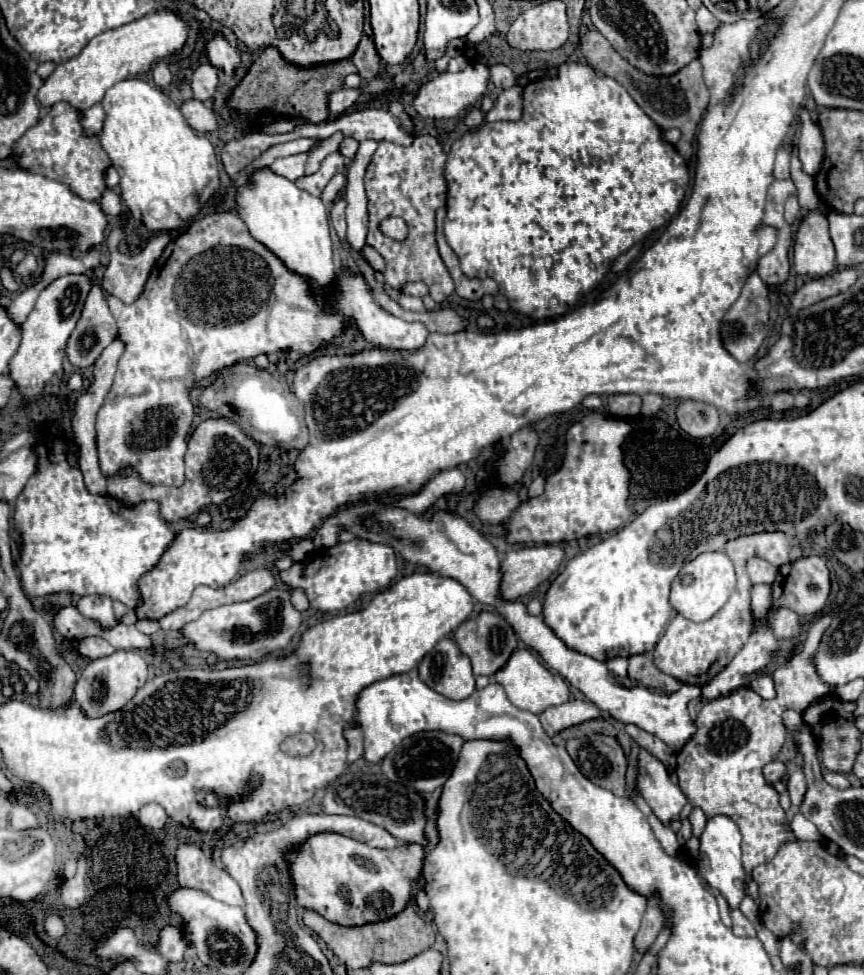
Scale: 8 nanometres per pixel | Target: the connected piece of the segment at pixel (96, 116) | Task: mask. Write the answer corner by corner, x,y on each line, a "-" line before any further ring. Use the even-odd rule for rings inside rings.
98,103
98,105
94,105
94,107
90,107
88,111
82,113
82,127
84,127
84,131
86,131
88,135
96,135
96,133
102,131
104,119
106,119
104,109
102,109
102,105

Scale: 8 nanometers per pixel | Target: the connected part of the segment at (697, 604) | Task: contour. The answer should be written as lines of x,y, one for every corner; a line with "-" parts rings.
720,551
700,553
696,559
692,559
680,569
676,583
672,583
670,603
680,615
684,615
690,621
706,621
722,609
722,605
728,601
730,593
734,591
734,585
736,585
734,565
730,557
726,557
726,553

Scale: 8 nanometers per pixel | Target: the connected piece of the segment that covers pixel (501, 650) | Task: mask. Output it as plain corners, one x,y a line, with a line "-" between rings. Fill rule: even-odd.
482,611
480,615
464,621
456,629
454,637
456,637
456,643
462,649
462,653
466,653
470,657
472,667
474,667
474,675
486,675
486,677
492,677
498,669
502,669
506,665
506,661
510,659
510,655
518,647
516,633
510,629
506,619
502,615
492,613
492,611

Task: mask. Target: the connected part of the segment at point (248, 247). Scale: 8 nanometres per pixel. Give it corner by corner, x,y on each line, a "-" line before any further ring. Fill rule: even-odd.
210,213
196,219
184,233
168,243
156,267
150,273
144,293
132,303
124,305
116,297
108,297
110,311
118,323
120,339
126,343
126,353
118,361
118,371
104,405
98,411
96,431
98,431
98,457
104,475
118,473
120,467
132,465
146,483
150,485
174,485
184,483
184,453
186,439
194,417
194,405
190,403
188,391
198,381
208,379
214,371
230,367
234,363
250,361
260,353
278,353
294,349
300,355
316,353
318,349
332,343
334,337
342,335
346,323
352,321
360,335
374,347
392,351
416,351
426,343
428,329
422,323
408,323
384,311
372,297
362,275
354,275
342,269
334,285
326,289
314,289
308,277
302,277
290,269
260,241
256,241
246,223
238,213
-
338,291
336,299
328,301
328,295
-
154,381
148,389
134,389
130,415
120,415
120,393
122,385

